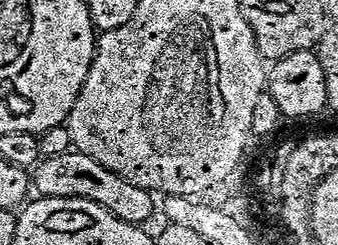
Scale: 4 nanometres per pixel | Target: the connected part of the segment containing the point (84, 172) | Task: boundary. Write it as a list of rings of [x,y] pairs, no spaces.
[[[67,149],[63,153],[47,157],[36,166],[33,173],[33,185],[36,192],[38,189],[40,196],[87,198],[88,201],[99,203],[105,209],[112,211],[117,218],[132,225],[144,226],[145,221],[152,219],[155,197],[148,189],[131,183],[117,172],[103,167],[95,158],[86,153],[78,153],[74,149]]]

